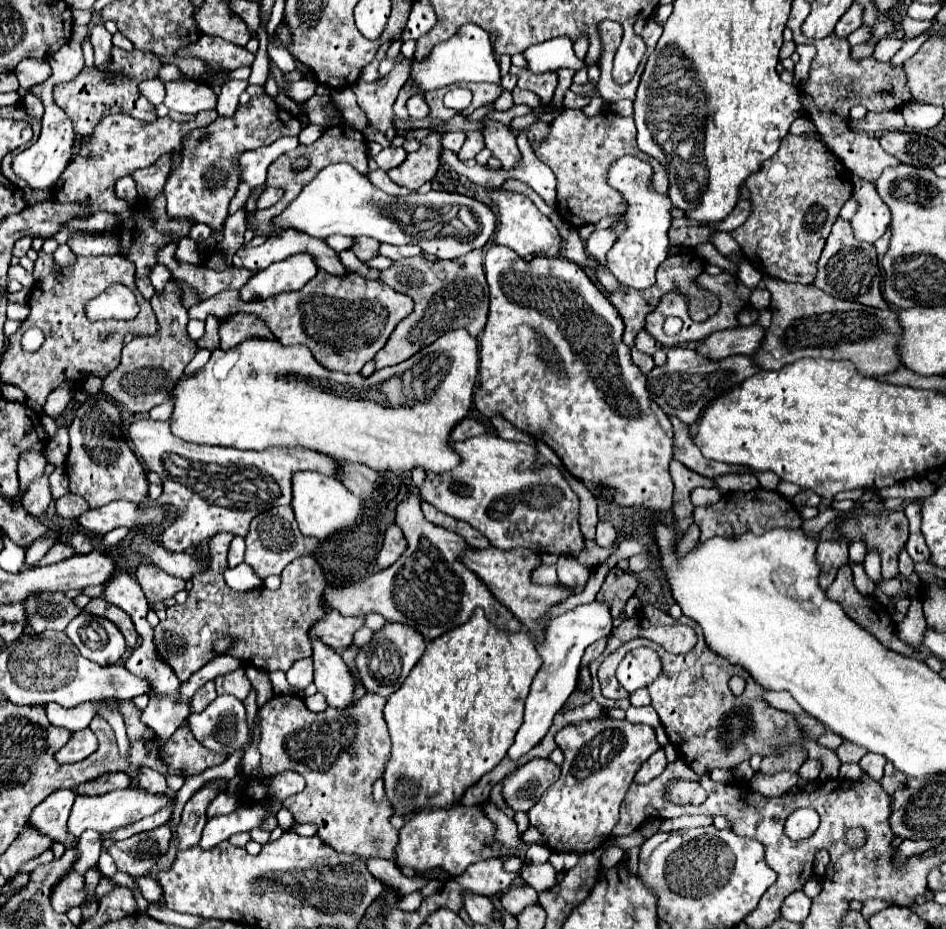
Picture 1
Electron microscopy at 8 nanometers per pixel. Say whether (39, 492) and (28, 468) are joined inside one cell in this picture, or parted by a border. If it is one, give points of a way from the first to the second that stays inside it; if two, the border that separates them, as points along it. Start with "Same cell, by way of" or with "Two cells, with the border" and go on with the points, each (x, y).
Two cells, with the border (20, 501), (23, 498), (23, 495), (25, 494), (25, 491), (27, 490), (29, 483), (33, 479), (40, 478), (40, 476), (45, 472)

